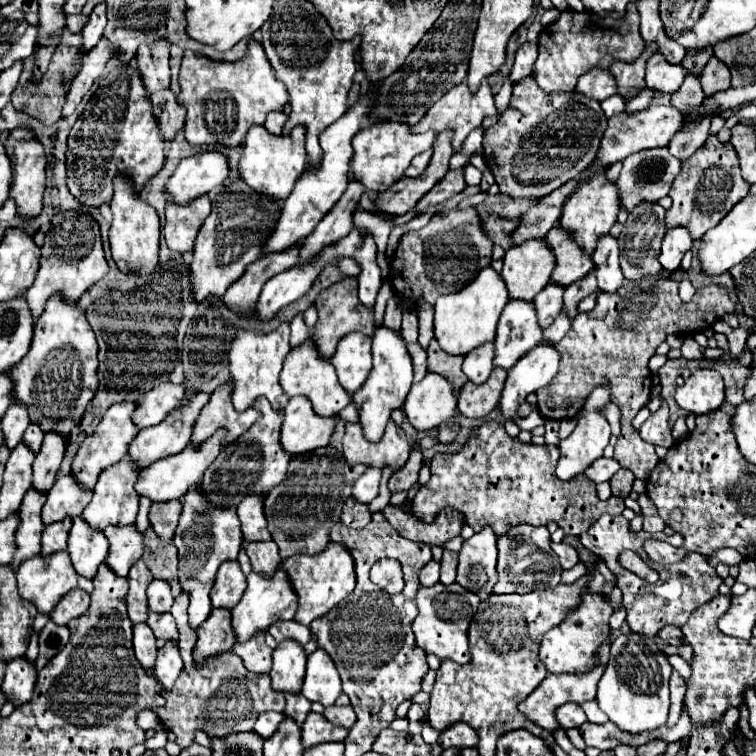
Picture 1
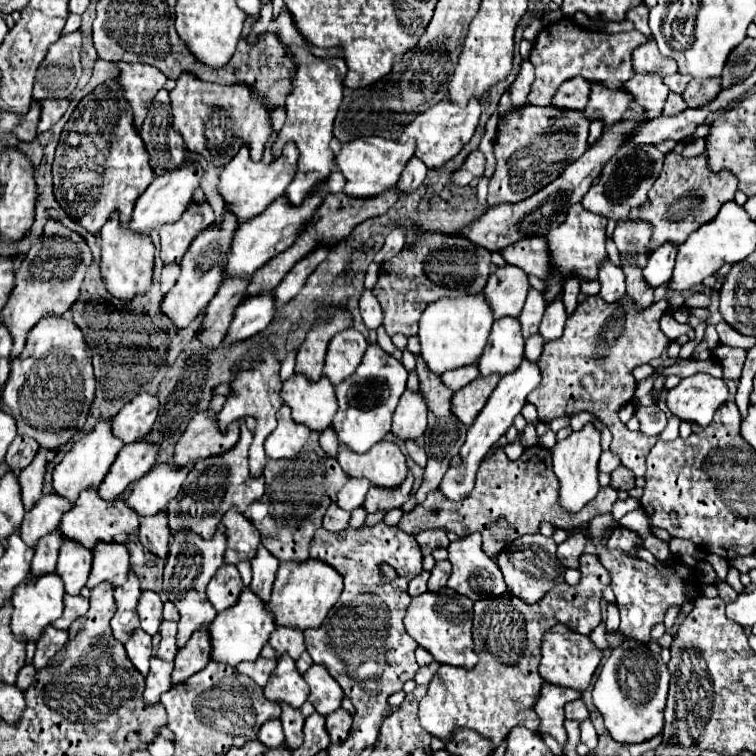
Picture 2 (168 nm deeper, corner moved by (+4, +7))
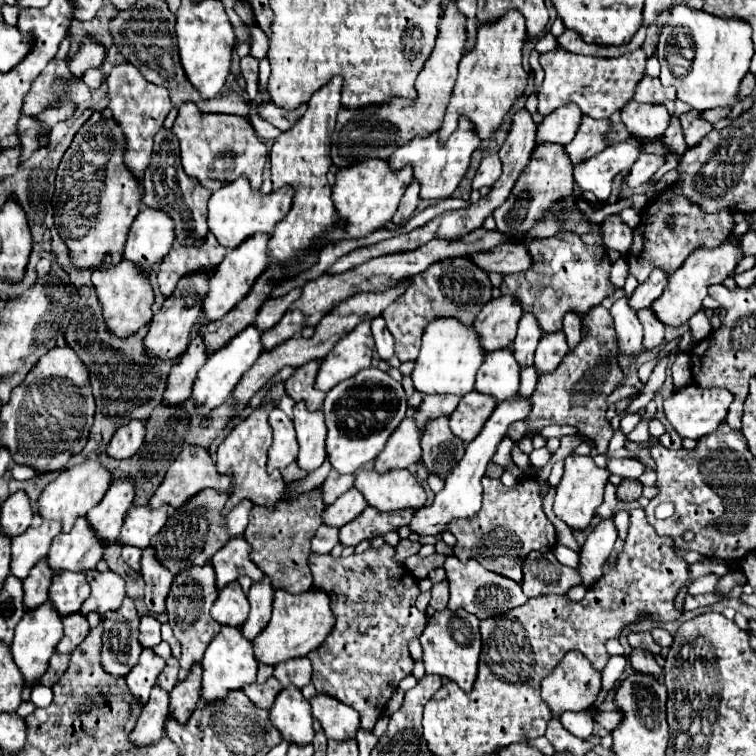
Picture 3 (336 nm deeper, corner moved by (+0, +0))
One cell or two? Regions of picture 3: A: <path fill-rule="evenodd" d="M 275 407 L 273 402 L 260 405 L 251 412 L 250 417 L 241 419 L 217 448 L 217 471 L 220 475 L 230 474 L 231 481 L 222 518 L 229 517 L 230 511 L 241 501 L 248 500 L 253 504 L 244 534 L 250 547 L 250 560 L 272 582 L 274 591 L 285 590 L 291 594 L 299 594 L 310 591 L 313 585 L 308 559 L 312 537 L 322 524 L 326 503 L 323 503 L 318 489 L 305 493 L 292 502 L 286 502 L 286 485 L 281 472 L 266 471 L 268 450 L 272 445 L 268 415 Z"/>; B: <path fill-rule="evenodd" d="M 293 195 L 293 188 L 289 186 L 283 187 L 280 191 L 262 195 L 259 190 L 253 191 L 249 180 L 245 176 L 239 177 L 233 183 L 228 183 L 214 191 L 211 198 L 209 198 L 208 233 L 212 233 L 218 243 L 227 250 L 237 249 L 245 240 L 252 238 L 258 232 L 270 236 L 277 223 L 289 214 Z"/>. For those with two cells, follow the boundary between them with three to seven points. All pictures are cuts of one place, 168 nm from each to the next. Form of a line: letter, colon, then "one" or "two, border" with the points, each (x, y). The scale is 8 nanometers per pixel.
A: two, border (283, 499), (271, 509), (260, 505), (254, 506)
B: one

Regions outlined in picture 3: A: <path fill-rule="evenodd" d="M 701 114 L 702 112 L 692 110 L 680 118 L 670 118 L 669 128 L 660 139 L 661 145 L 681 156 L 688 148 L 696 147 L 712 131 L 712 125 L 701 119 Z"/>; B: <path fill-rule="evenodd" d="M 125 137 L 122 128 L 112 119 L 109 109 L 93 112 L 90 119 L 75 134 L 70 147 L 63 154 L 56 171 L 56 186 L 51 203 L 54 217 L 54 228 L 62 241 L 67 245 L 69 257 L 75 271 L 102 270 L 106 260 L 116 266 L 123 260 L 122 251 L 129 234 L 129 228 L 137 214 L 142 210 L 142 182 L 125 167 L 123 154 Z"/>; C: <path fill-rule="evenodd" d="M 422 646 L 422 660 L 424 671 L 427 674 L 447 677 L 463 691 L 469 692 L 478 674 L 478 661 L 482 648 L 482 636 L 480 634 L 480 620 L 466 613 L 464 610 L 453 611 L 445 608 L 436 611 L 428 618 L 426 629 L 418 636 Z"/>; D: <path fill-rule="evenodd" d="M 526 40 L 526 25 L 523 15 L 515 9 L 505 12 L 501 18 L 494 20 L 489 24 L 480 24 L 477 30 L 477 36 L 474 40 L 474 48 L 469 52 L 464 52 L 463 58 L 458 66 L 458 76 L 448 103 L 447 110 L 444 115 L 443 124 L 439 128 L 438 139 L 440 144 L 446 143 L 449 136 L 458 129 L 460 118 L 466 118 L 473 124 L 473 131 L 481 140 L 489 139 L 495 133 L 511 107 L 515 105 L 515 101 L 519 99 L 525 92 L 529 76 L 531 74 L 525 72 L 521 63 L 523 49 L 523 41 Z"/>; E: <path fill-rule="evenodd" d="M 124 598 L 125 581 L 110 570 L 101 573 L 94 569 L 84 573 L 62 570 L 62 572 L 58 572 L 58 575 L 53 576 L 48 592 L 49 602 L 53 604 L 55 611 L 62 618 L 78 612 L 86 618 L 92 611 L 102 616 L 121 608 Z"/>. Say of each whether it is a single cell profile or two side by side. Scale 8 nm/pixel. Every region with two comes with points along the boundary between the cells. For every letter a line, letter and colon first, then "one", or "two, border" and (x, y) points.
A: two, border (680, 118), (679, 124), (682, 137), (687, 148)
B: one
C: one
D: one
E: two, border (84, 573), (89, 585), (89, 593), (78, 611)

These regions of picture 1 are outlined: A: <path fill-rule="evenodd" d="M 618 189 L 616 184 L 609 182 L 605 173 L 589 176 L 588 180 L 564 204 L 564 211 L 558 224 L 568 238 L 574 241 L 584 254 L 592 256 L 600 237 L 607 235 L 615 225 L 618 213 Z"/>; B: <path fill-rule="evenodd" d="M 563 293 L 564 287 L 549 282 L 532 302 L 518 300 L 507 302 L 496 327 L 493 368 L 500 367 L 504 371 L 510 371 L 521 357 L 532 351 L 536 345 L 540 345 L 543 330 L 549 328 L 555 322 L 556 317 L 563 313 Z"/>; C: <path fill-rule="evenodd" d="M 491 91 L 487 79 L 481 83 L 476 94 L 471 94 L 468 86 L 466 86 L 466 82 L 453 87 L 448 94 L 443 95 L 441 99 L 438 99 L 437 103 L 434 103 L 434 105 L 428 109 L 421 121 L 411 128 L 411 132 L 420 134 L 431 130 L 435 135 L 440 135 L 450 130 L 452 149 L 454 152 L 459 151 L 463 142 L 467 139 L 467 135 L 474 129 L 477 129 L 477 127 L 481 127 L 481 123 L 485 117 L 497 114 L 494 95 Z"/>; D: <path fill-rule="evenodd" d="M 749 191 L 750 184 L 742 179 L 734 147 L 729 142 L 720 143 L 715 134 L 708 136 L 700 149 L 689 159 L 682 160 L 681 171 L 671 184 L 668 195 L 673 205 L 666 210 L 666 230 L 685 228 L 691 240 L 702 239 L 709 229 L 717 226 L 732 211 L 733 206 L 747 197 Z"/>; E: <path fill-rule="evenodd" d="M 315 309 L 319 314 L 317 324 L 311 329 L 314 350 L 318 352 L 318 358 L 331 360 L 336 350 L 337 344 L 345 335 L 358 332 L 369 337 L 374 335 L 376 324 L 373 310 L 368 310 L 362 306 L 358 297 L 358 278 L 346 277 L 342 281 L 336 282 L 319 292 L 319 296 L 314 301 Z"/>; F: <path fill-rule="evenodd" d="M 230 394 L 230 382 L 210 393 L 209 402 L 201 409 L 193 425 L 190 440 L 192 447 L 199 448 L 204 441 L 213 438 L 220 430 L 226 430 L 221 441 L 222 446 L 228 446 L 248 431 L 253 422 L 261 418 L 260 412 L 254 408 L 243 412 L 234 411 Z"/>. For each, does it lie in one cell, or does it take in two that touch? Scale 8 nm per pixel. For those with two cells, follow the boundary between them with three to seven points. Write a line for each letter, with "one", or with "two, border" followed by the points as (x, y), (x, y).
A: one
B: two, border (532, 302), (537, 324), (542, 330)
C: one
D: one
E: one
F: one

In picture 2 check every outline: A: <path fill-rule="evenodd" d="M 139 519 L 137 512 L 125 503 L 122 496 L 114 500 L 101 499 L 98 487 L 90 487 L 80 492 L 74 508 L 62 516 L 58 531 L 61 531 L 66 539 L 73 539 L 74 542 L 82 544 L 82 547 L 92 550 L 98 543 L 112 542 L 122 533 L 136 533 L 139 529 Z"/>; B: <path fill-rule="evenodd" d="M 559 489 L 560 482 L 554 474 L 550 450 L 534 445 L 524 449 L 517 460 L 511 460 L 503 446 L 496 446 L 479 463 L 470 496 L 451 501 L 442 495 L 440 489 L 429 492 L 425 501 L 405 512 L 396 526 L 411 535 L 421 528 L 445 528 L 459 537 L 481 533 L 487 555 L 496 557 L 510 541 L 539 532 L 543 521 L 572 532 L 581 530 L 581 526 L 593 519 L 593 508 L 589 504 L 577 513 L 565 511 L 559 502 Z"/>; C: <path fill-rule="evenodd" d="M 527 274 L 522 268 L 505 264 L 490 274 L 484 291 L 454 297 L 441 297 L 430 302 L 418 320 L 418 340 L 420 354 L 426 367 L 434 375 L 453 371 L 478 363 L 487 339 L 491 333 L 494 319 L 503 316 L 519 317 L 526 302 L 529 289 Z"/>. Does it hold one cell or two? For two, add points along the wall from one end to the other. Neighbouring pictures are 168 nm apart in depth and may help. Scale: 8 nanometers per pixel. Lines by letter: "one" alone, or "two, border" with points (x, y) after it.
A: one
B: one
C: two, border (484, 291), (485, 299), (494, 318)

